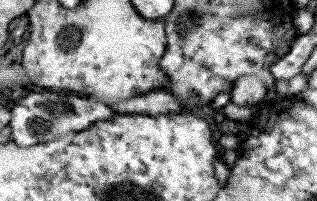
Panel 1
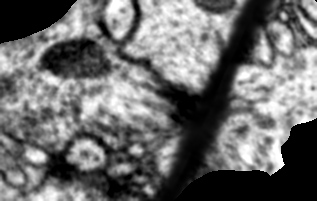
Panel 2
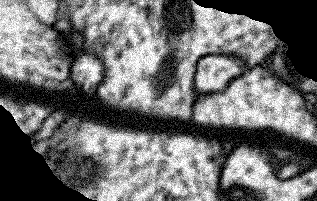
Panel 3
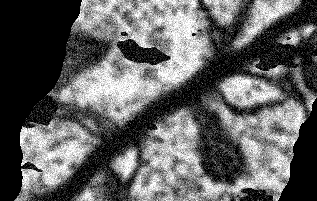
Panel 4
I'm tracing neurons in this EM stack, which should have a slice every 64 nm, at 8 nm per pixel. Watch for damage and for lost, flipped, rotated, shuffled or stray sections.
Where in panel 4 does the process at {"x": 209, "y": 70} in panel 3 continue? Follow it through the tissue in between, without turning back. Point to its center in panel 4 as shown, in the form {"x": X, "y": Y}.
{"x": 239, "y": 89}

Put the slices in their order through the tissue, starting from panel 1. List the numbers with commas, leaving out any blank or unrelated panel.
1, 2, 4, 3

